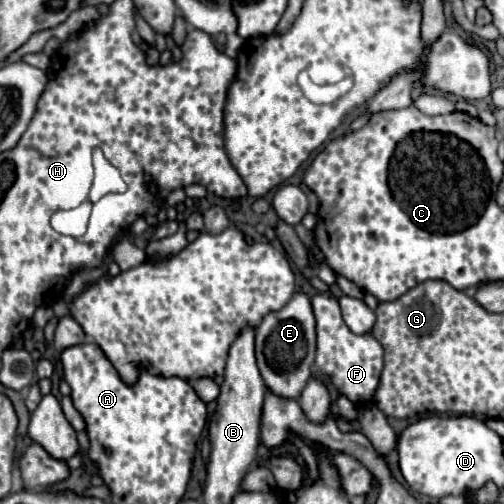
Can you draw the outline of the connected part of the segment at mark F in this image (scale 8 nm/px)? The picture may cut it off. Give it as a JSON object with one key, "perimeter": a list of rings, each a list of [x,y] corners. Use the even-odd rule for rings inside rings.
{"perimeter":[[[318,293],[311,297],[311,305],[317,320],[317,354],[315,368],[329,378],[335,390],[347,396],[355,406],[373,402],[375,390],[383,370],[383,348],[371,334],[353,334],[343,322],[337,298],[329,293]]]}

